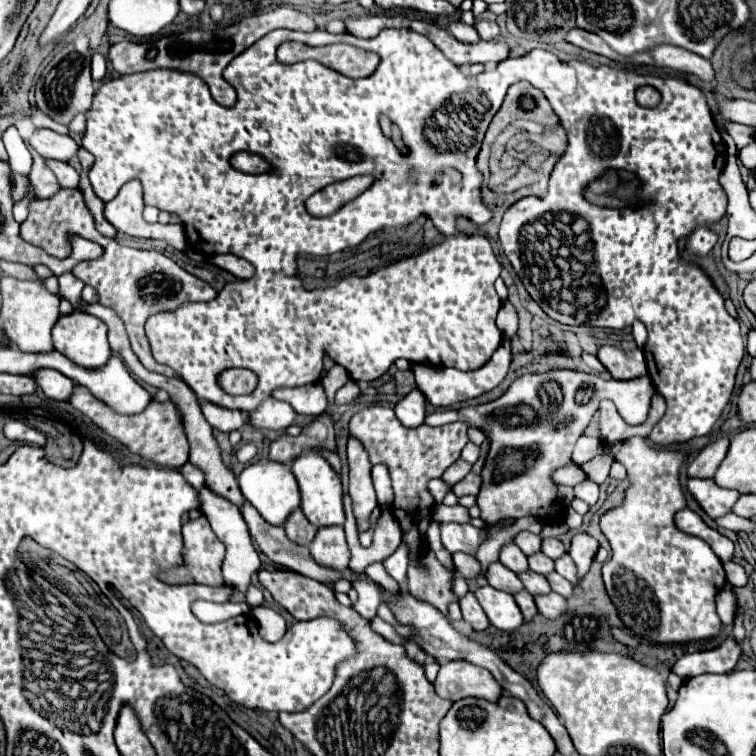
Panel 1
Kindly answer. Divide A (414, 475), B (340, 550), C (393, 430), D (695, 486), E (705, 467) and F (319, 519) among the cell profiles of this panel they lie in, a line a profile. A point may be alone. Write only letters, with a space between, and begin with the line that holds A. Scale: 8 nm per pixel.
A C
B
D
E
F

